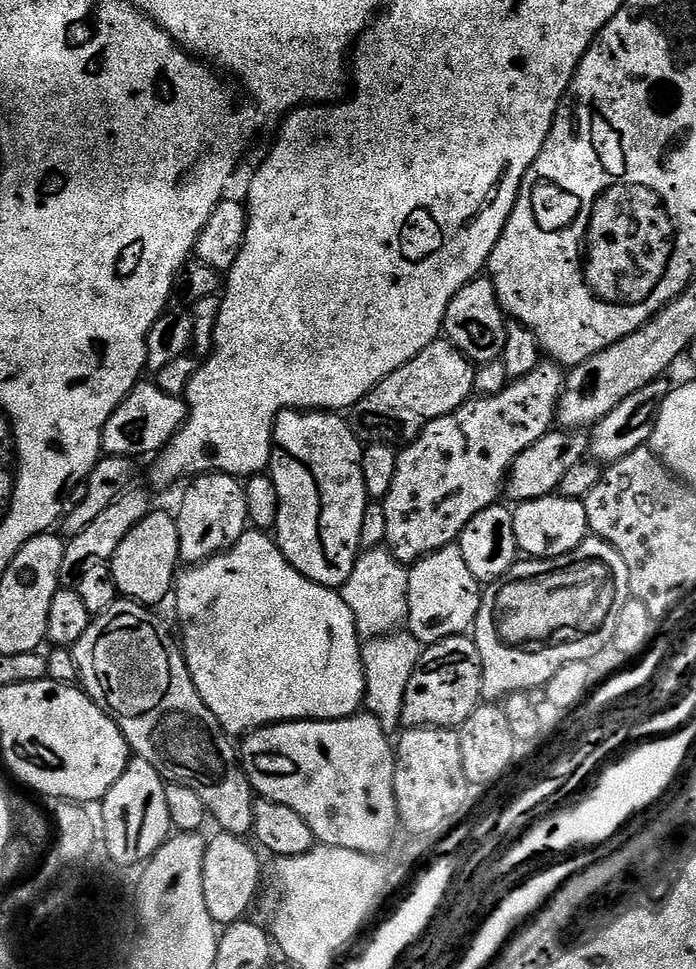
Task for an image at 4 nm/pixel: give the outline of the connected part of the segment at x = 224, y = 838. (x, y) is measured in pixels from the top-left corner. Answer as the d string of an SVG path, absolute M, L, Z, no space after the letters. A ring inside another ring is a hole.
M223 830L217 833L216 841L213 839L208 849L208 859L204 861L204 893L212 919L217 925L227 926L245 919L249 915L248 907L256 900L256 891L260 888L261 853L251 839Z

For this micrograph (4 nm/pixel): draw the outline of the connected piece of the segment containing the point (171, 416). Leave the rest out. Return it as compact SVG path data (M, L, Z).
M141 382L114 410L104 427L103 451L110 456L148 456L159 453L180 433L188 419L187 403L179 396L166 394L154 382Z

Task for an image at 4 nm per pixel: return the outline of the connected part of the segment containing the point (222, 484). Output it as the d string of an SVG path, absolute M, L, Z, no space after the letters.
M205 472L191 481L192 489L180 500L180 512L176 516L176 525L180 531L180 558L184 562L203 562L210 556L225 552L242 538L249 527L248 503L244 493L244 484L239 479L225 472Z

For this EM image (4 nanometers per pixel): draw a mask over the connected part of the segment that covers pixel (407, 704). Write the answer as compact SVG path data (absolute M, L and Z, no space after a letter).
M471 635L451 636L425 647L419 667L413 670L406 686L401 725L410 728L459 729L474 714L484 696L484 663L475 639Z

